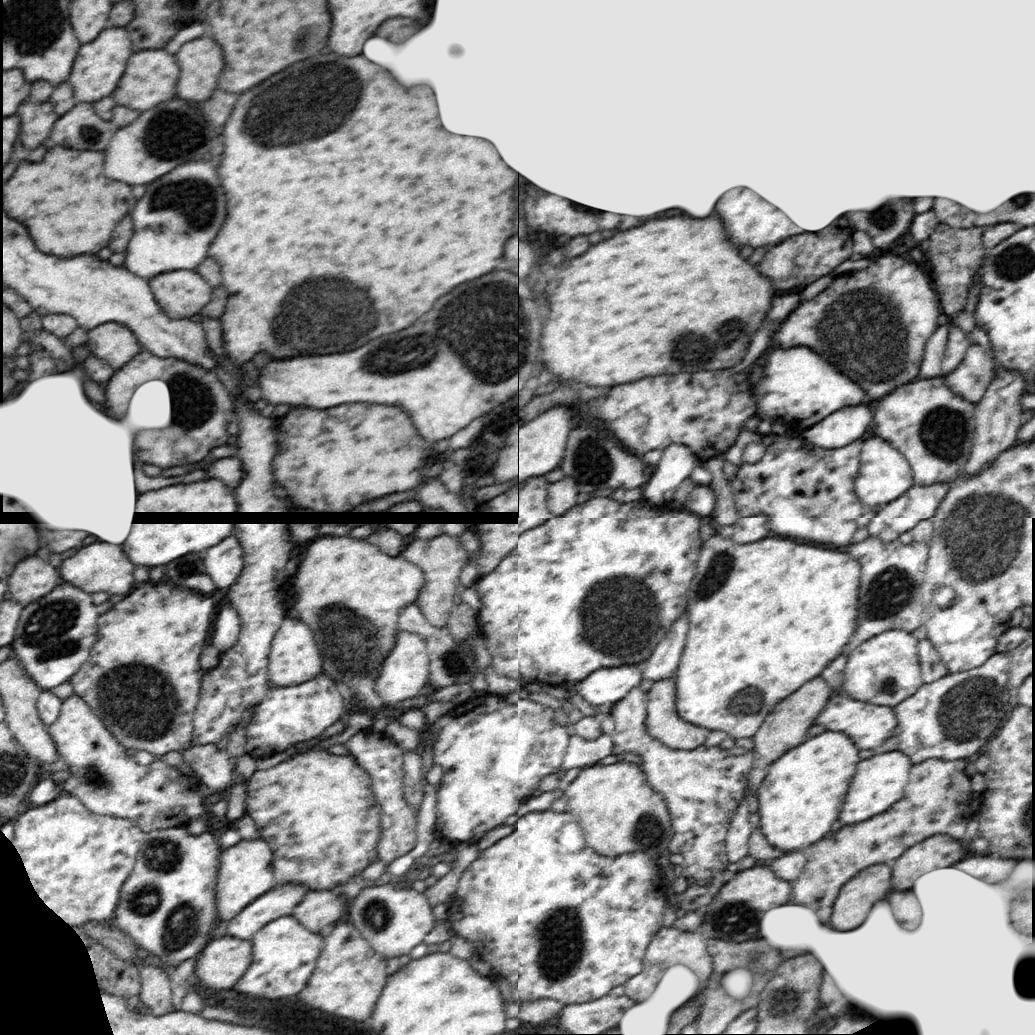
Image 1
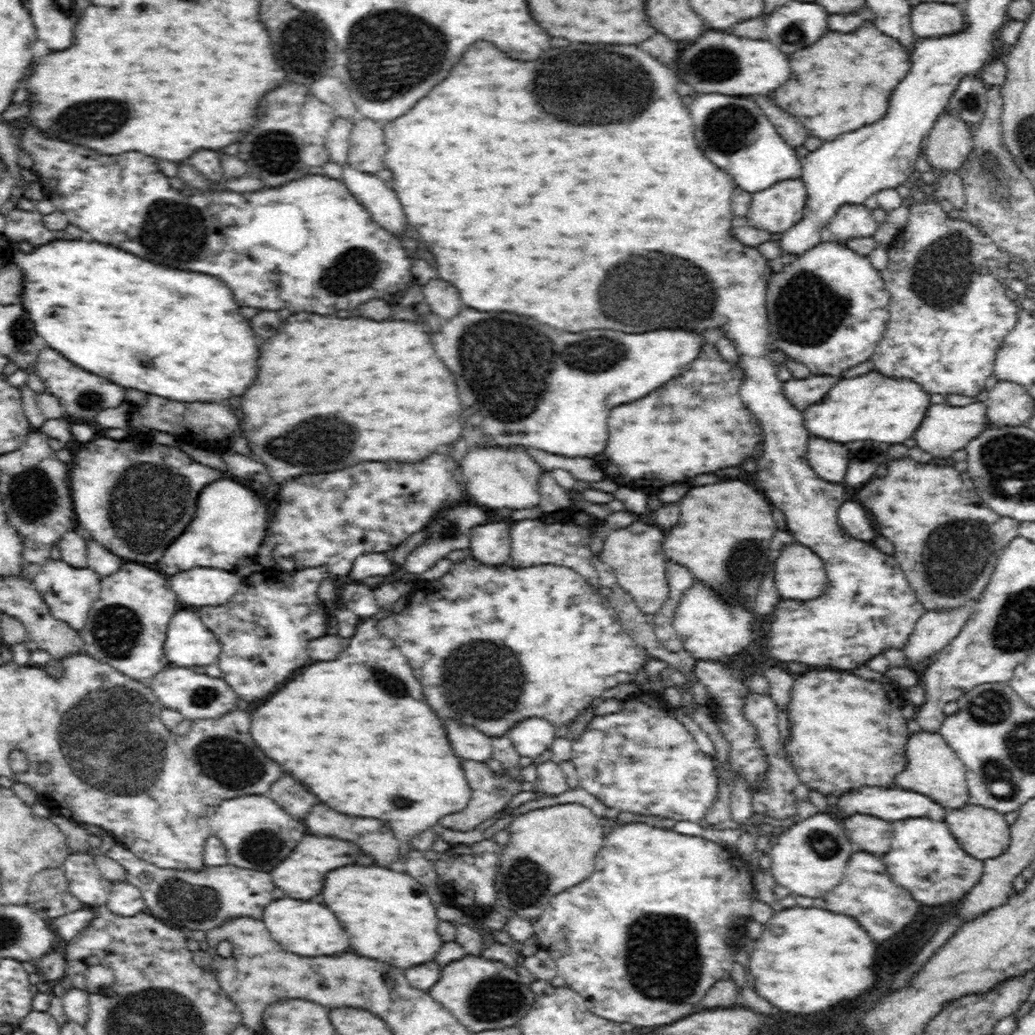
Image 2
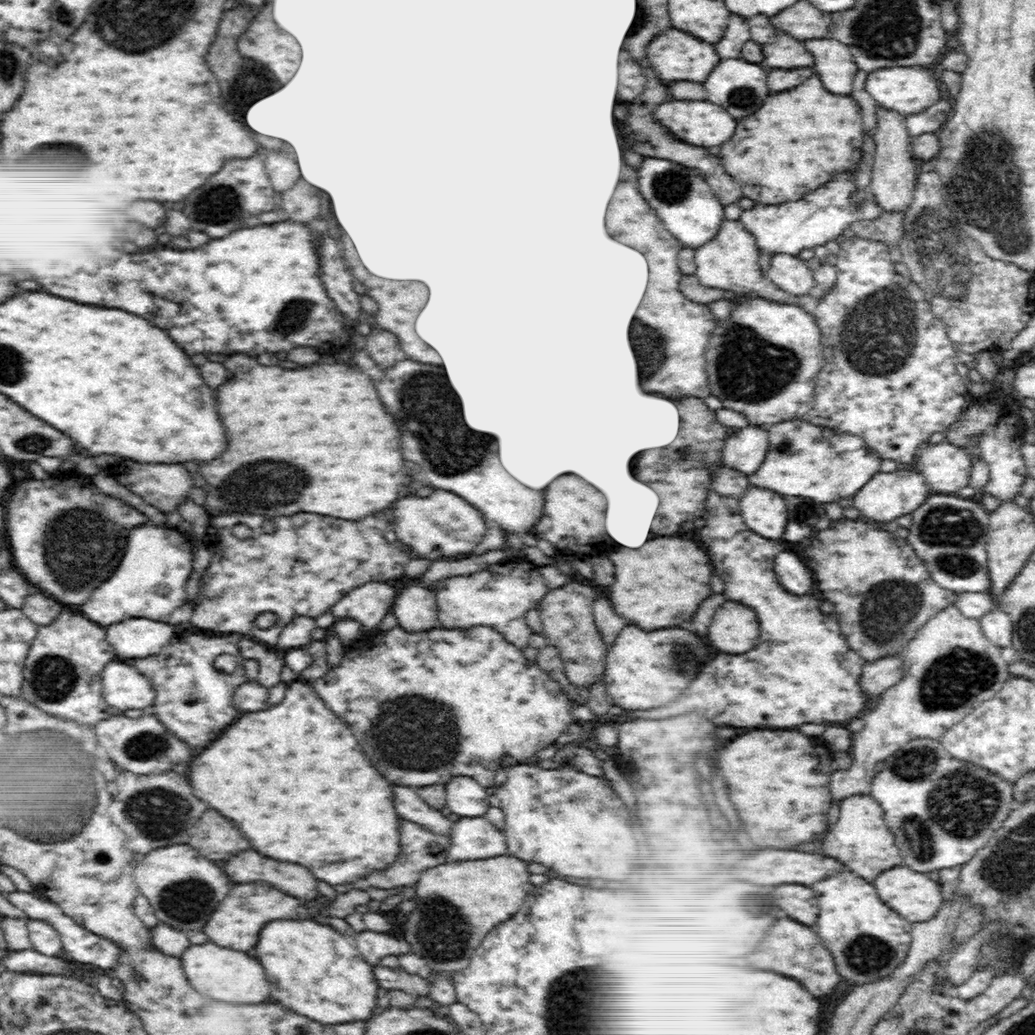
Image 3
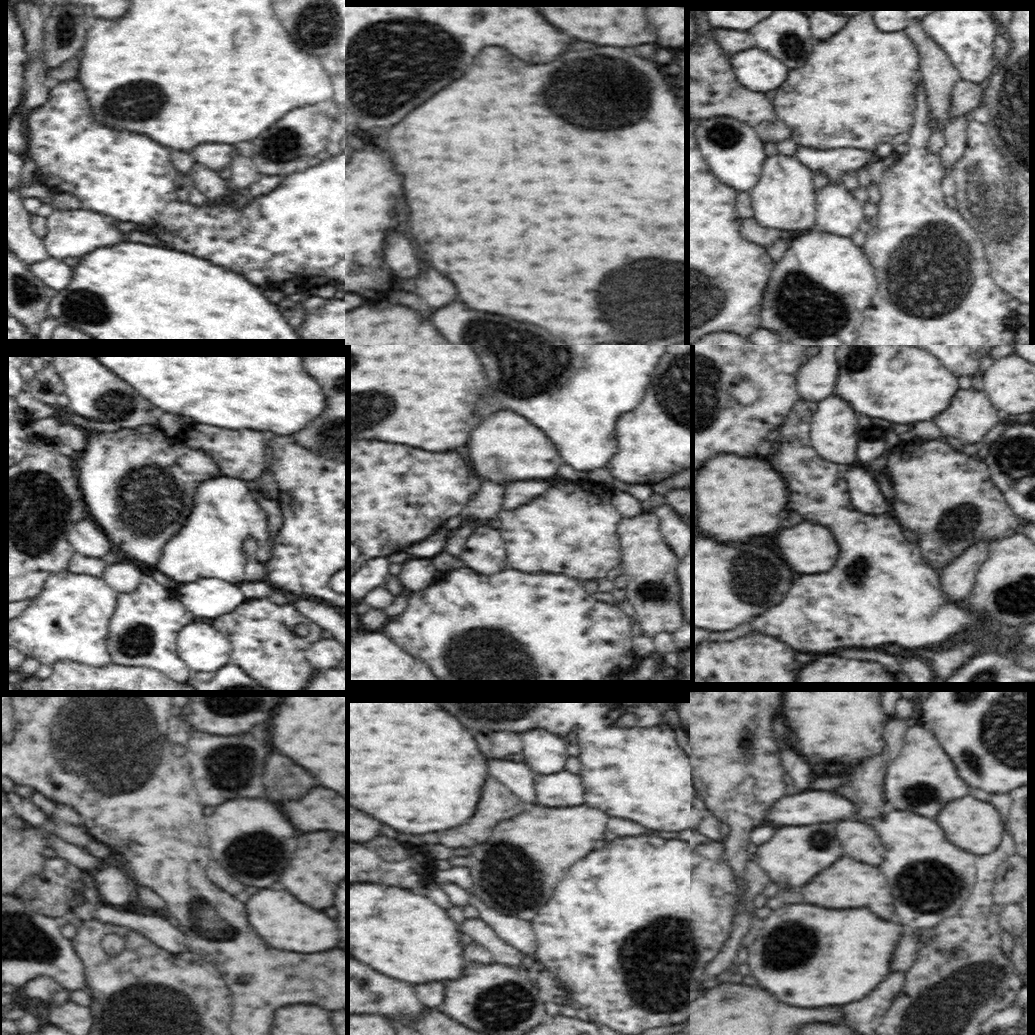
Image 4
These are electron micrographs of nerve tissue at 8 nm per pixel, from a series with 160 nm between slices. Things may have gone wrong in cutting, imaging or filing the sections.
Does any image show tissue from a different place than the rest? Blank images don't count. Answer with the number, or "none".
none

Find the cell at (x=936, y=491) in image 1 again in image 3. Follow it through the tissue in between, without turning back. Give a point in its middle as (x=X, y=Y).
(x=142, y=745)

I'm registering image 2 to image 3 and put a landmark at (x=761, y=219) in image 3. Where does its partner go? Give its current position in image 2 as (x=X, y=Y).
(x=819, y=156)

